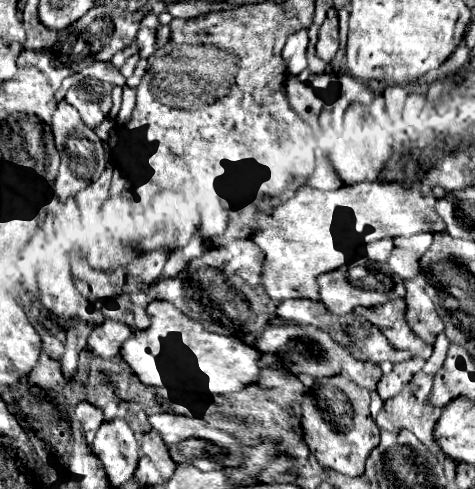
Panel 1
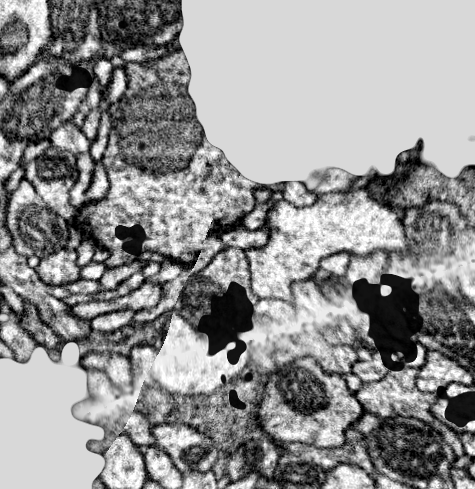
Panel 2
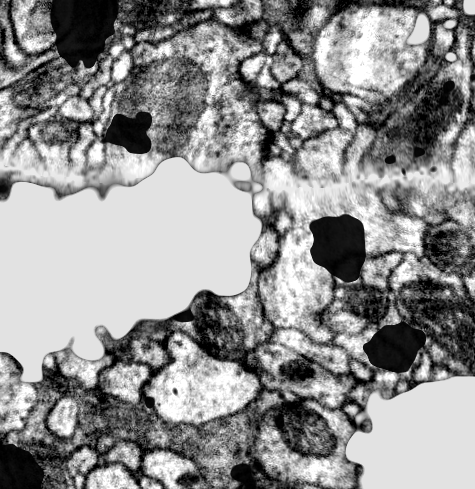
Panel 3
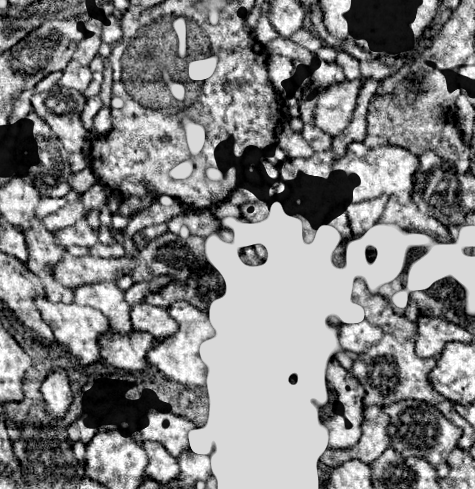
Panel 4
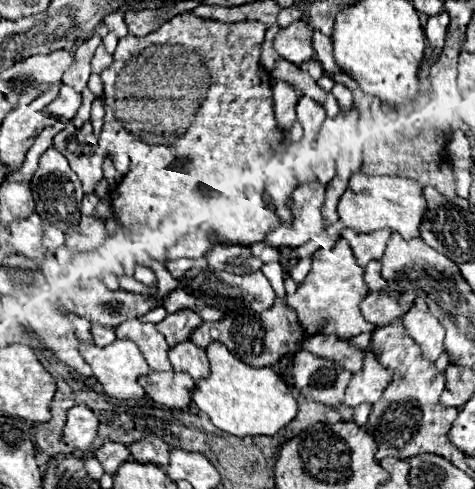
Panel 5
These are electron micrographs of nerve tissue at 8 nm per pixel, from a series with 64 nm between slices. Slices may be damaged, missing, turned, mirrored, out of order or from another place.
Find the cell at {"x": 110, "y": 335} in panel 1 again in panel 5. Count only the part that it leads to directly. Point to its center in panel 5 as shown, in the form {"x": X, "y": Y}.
{"x": 169, "y": 390}

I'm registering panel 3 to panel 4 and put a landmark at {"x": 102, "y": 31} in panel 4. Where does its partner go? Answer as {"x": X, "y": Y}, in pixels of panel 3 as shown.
{"x": 108, "y": 70}

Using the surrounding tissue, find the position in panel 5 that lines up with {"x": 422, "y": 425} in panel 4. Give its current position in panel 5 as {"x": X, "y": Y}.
{"x": 432, "y": 475}

